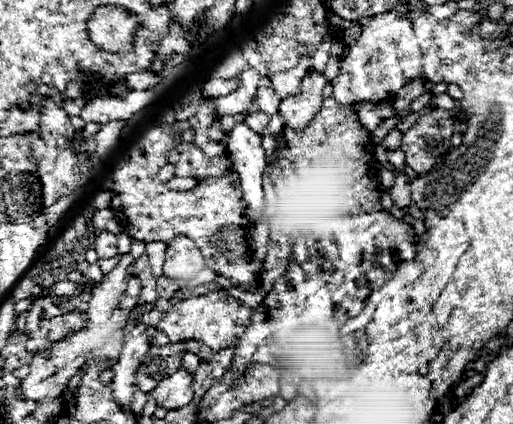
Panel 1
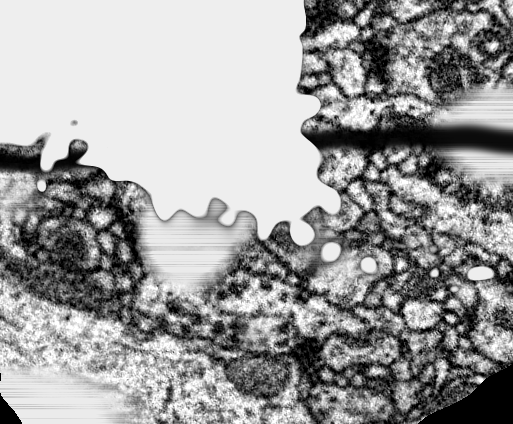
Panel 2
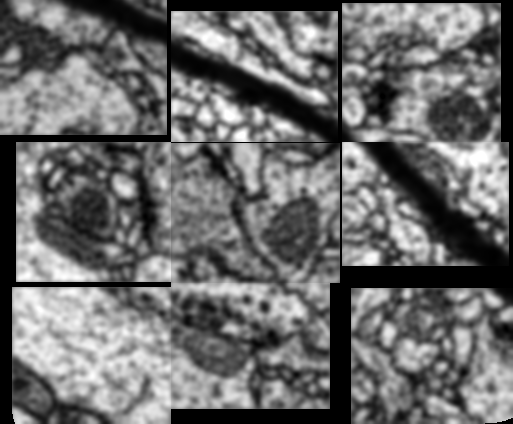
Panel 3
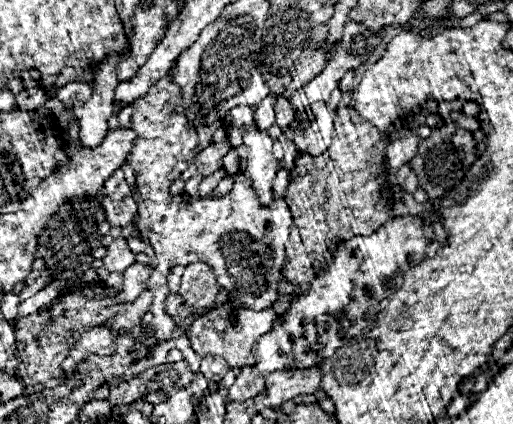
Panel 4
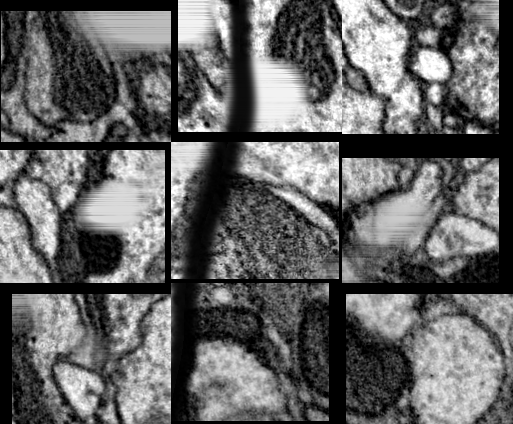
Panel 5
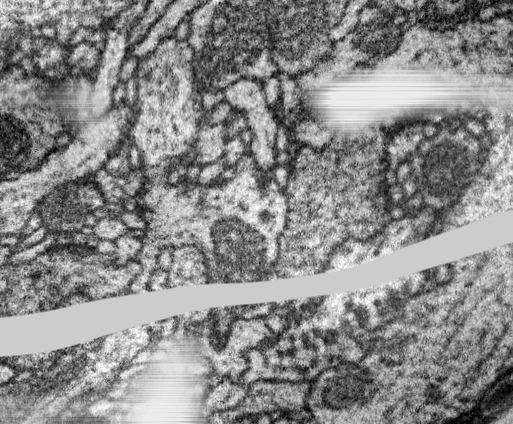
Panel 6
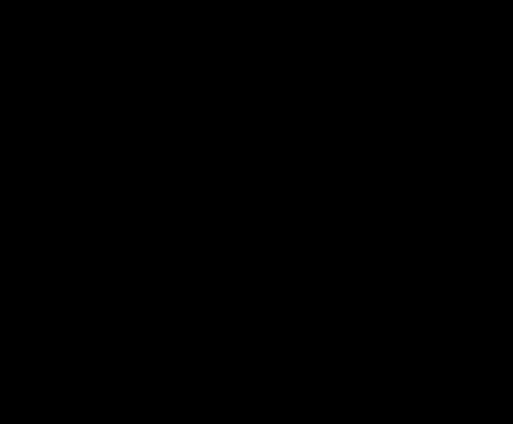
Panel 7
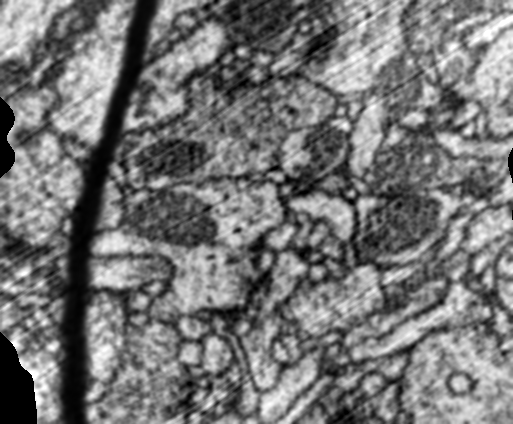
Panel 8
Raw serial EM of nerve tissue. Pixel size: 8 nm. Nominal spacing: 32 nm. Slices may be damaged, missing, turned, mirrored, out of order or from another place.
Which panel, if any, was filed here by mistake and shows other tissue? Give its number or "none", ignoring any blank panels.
5

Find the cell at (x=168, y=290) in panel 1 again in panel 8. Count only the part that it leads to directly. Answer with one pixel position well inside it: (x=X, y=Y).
(x=137, y=300)

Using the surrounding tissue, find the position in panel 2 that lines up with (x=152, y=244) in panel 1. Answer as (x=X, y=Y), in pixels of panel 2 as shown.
(x=356, y=179)

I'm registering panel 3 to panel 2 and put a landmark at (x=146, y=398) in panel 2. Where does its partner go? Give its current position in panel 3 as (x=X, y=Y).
(x=126, y=372)

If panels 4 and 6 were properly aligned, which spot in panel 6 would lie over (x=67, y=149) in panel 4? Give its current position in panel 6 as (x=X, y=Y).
(x=74, y=121)

